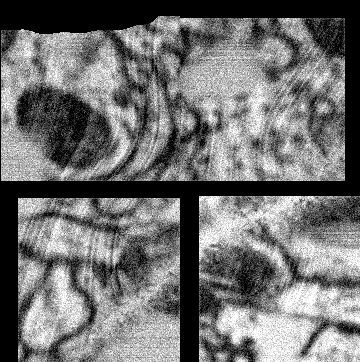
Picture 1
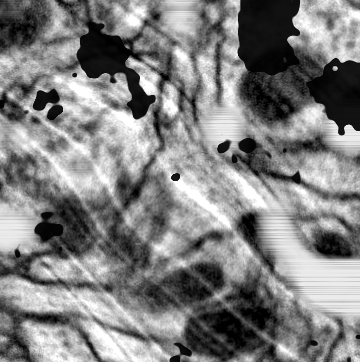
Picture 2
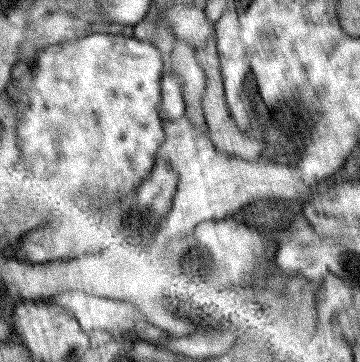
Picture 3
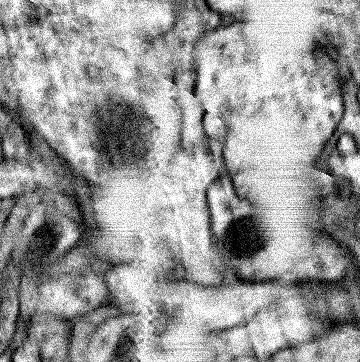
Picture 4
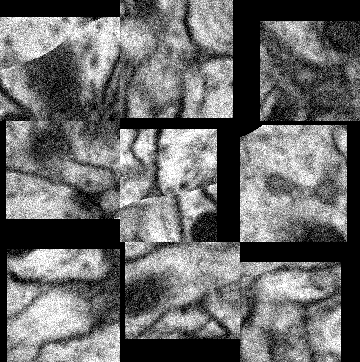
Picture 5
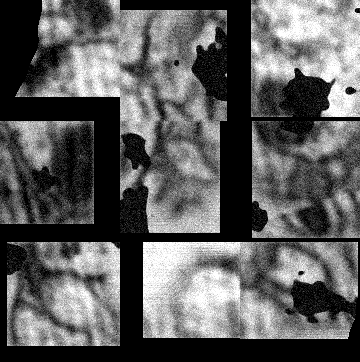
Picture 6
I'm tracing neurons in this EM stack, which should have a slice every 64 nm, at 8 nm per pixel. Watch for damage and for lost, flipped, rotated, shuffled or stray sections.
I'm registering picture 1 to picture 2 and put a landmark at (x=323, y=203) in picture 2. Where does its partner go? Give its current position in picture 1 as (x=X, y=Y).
(x=23, y=227)

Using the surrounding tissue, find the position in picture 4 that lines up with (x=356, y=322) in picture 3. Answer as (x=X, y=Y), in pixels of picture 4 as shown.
(x=38, y=319)

